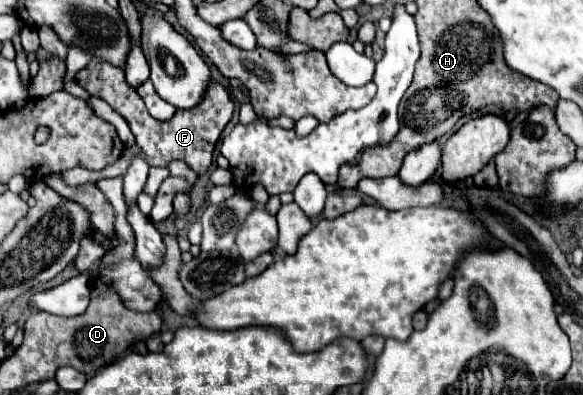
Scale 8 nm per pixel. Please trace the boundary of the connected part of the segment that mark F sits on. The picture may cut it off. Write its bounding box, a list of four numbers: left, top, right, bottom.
[75,59,235,175]

